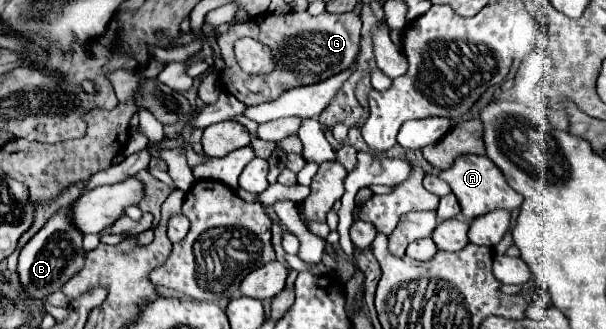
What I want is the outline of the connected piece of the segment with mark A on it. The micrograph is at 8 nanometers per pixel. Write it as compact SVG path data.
M461 156L455 160L455 164L449 168L449 170L443 170L439 174L441 180L445 180L453 194L457 196L459 200L459 206L461 206L461 214L467 218L467 220L473 220L473 218L479 218L487 212L493 212L493 210L515 210L521 206L523 198L521 194L517 194L513 188L509 188L509 184L505 182L501 170L497 170L493 166L493 162L489 162L487 156Z

